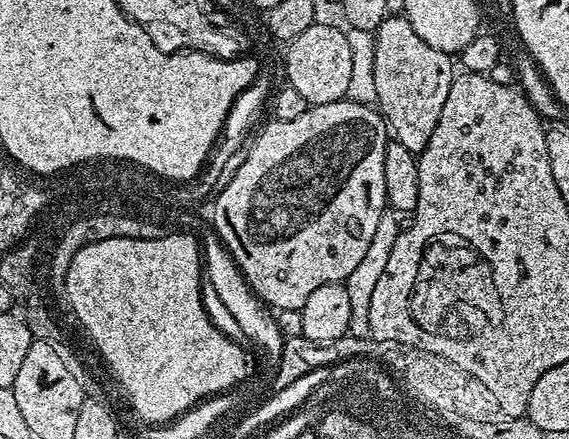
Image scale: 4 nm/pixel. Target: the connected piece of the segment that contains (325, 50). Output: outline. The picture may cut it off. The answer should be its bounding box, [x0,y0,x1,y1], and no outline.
[286,23,353,105]

